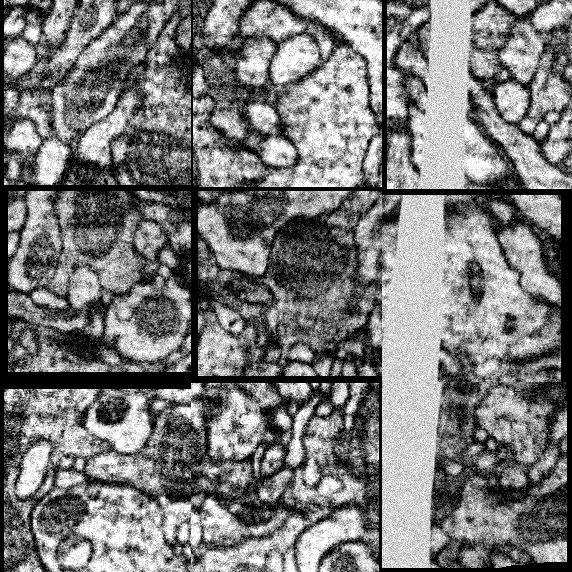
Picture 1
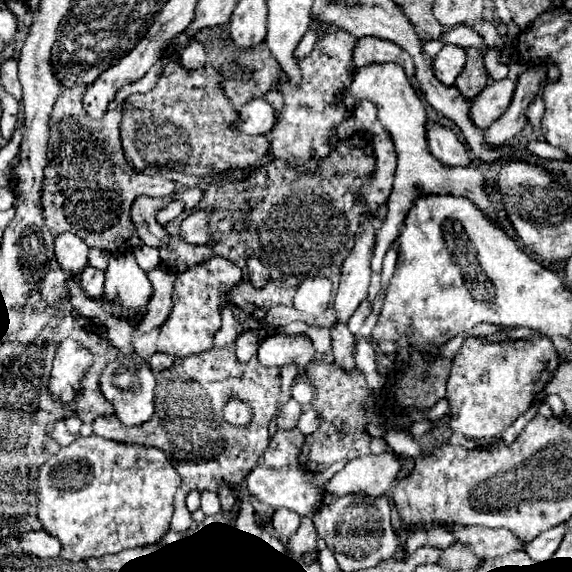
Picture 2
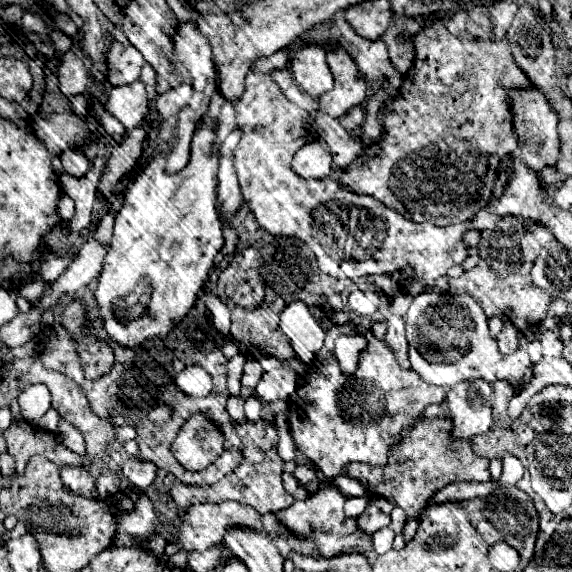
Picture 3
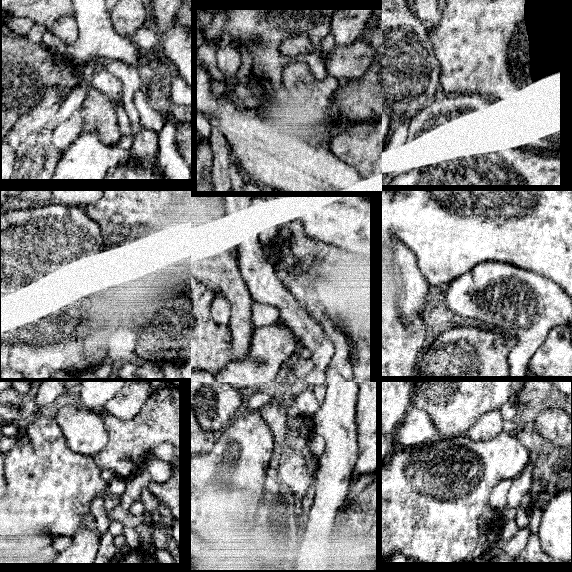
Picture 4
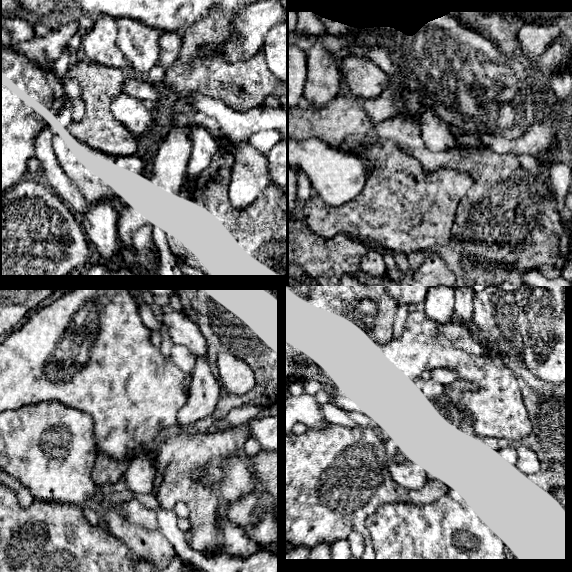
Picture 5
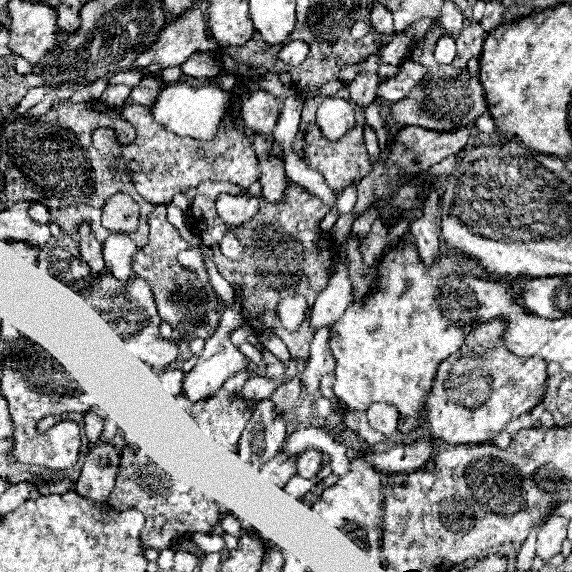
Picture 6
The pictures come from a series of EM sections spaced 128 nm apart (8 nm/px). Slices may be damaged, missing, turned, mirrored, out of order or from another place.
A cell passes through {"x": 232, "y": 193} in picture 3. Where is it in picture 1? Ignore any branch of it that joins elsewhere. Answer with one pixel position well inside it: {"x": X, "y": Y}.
{"x": 371, "y": 162}

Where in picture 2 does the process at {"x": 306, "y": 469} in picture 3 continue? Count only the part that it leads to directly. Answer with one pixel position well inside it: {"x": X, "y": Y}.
{"x": 288, "y": 418}

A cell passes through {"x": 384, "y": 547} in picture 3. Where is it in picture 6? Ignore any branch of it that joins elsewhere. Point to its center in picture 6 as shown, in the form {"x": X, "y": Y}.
{"x": 165, "y": 560}

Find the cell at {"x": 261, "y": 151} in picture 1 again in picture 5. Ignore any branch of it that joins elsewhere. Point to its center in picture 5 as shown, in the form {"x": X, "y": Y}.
{"x": 337, "y": 176}

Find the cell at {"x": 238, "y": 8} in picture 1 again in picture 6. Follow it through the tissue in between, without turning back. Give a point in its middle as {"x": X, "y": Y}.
{"x": 179, "y": 41}

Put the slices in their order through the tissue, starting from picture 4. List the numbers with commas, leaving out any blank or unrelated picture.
4, 6, 5, 2, 1, 3

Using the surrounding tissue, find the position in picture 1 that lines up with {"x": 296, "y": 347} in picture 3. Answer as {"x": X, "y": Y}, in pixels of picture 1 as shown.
{"x": 296, "y": 339}

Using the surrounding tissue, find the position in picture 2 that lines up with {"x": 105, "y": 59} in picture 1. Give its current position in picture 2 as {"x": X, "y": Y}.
{"x": 96, "y": 34}

